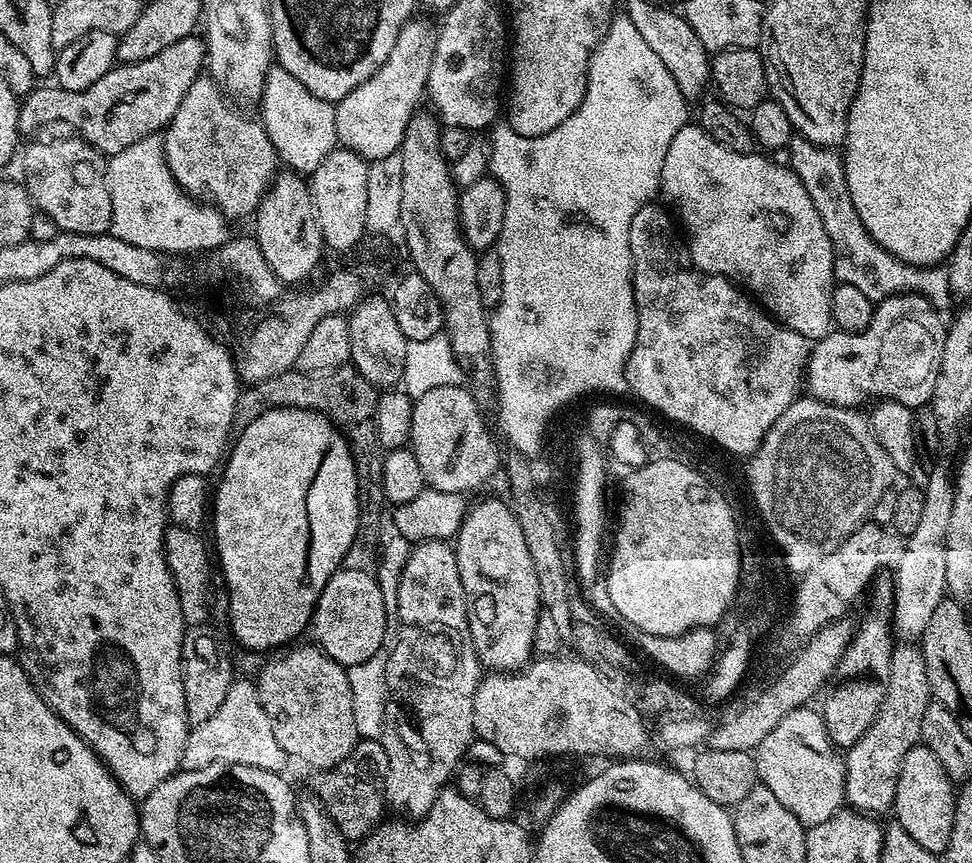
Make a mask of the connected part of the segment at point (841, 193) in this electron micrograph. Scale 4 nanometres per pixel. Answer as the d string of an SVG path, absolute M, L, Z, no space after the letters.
M796 134L787 146L786 155L790 160L789 168L806 187L822 226L826 229L826 236L830 238L837 283L856 286L875 304L903 292L924 296L937 310L945 310L950 302L953 303L945 267L932 265L928 268L915 268L894 258L870 238L869 232L858 218L854 204L850 202L843 159L835 149L818 147L804 136Z

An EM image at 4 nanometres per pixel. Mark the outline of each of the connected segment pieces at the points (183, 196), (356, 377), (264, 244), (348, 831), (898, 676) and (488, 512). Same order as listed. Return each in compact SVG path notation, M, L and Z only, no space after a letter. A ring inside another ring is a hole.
M147 136L107 161L113 236L151 252L185 254L220 248L230 238L229 221L214 206L197 202L179 188L164 160L163 143Z
M351 367L335 369L327 376L314 378L306 372L293 368L280 375L264 379L256 384L247 385L241 389L238 402L235 404L235 422L233 427L240 431L250 422L258 418L260 412L268 407L283 407L290 405L300 408L314 408L331 417L335 423L344 421L344 387L360 388L363 378Z
M277 171L255 210L255 220L254 239L262 250L262 258L266 258L270 270L280 279L281 285L303 285L300 283L319 266L320 259L326 255L324 240L318 230L316 211L312 205L309 181L299 172Z
M361 739L354 750L338 766L317 771L312 780L311 795L330 814L334 826L349 842L359 842L386 816L386 774L388 750L380 740Z
M912 642L900 643L892 649L890 686L886 686L886 698L882 698L882 706L866 734L862 734L862 738L858 738L844 756L844 798L847 807L865 814L893 811L902 758L920 744L922 714L926 714L926 706L934 700L926 678L923 647L916 645L915 648Z
M480 500L469 507L460 531L454 537L456 561L458 562L458 574L462 578L462 590L466 598L466 610L468 611L468 629L472 645L476 651L481 665L488 670L519 670L533 659L532 643L534 642L534 622L538 622L542 611L540 595L538 594L538 574L534 574L534 562L530 559L530 550L526 550L526 538L522 534L522 526L518 526L518 518L513 514L511 507L500 500Z

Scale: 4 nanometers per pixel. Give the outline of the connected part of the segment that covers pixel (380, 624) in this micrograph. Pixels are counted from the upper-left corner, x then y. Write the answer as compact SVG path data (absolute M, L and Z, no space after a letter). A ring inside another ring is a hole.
M337 569L323 588L312 614L311 632L321 651L347 668L358 665L383 649L386 636L385 602L375 575L371 572Z

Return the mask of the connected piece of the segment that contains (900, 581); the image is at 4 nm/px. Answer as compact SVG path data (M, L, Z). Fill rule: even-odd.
M936 464L928 472L928 481L922 484L925 505L918 530L903 541L904 549L900 552L900 561L894 571L894 601L892 603L892 622L897 633L904 638L923 637L926 622L937 608L938 602L946 598L946 550L944 539L950 526L950 514L954 510L956 485L953 473L948 472L944 464Z

